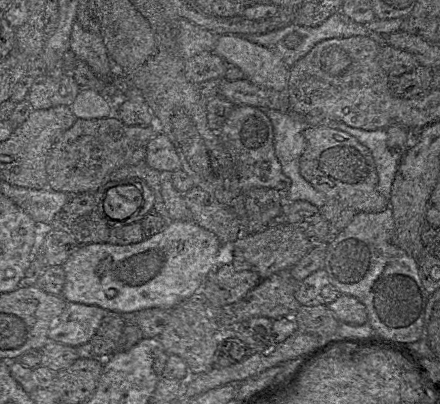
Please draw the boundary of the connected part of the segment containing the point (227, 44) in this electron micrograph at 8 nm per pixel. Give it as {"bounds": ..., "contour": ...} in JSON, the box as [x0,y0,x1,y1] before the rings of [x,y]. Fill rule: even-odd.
{"bounds":[213,35,290,91],"contour":[[[241,35],[219,36],[213,52],[238,67],[251,83],[274,91],[287,90],[290,68],[271,50]]]}

